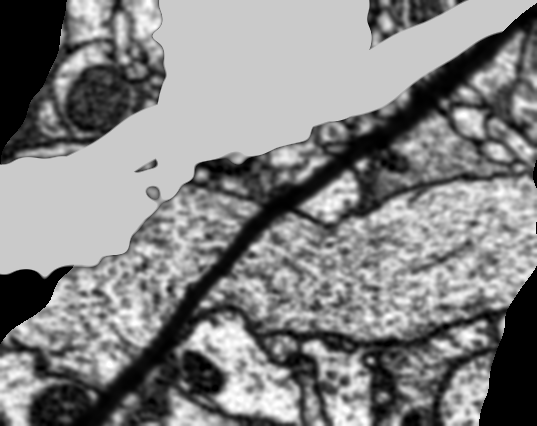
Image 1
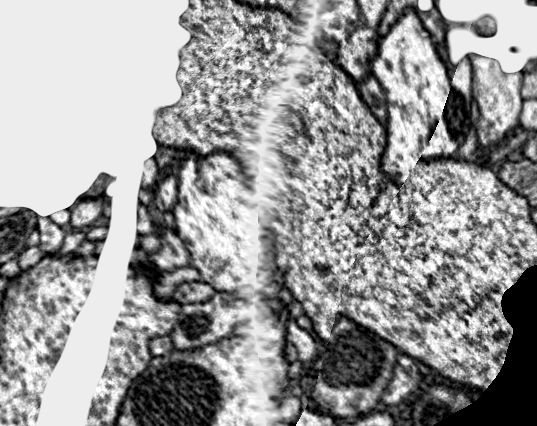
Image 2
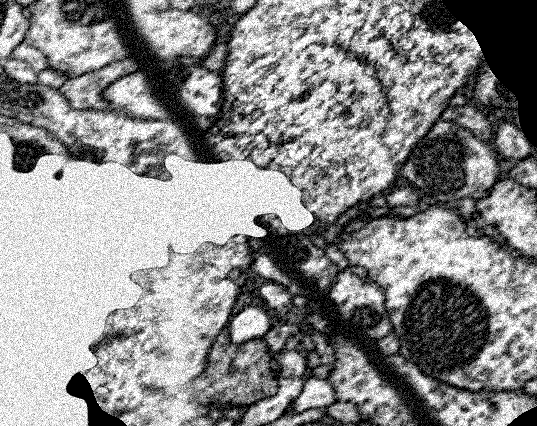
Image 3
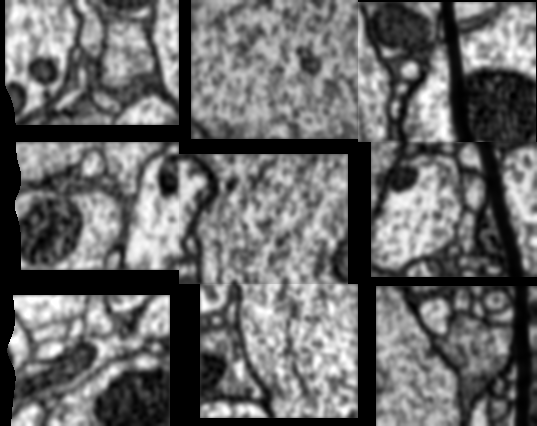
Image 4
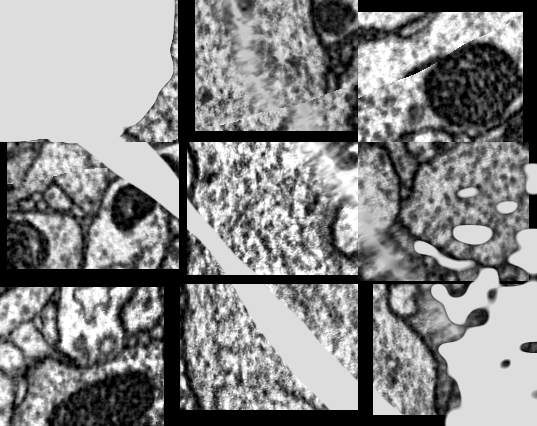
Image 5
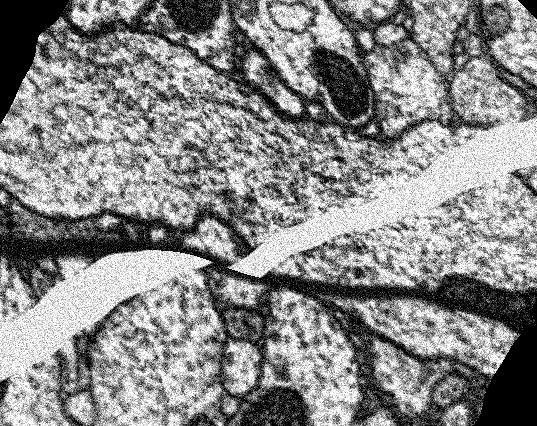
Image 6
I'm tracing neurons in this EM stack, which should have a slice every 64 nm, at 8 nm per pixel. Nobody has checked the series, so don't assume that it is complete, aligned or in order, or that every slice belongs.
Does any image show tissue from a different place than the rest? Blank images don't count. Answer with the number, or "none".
none

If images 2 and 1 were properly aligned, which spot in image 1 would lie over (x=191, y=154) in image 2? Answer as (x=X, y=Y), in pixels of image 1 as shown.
(x=358, y=203)

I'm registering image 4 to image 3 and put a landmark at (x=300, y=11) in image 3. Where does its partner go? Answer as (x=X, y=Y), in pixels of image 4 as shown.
(x=201, y=49)

